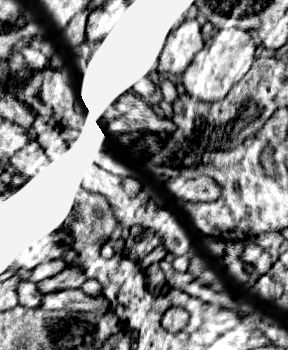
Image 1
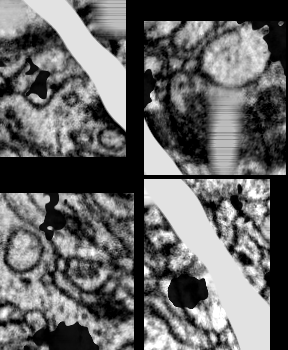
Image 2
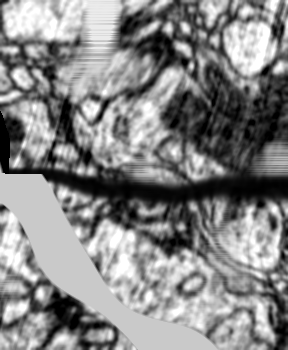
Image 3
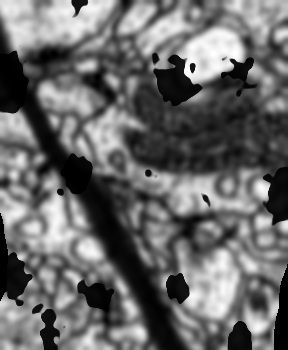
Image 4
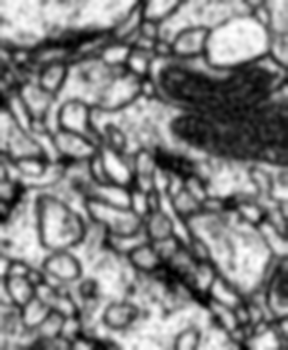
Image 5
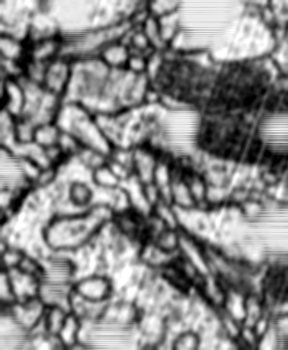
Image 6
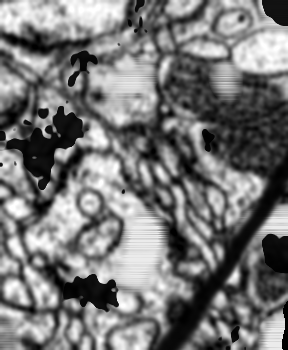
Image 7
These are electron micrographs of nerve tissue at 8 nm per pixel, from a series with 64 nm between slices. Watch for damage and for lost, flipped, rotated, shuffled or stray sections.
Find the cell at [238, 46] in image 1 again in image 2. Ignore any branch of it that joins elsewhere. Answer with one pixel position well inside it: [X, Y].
[236, 59]

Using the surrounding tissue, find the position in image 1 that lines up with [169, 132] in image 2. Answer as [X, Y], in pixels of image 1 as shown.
[174, 152]

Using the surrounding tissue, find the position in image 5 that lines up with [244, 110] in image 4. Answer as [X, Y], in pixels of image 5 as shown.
[257, 103]

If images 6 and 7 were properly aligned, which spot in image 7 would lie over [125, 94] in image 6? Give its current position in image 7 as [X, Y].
[134, 100]

